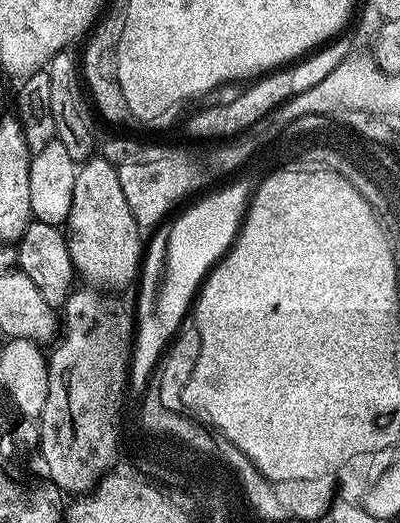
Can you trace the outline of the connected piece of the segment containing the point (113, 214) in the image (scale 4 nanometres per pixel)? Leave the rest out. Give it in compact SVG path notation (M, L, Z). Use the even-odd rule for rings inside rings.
M92 156L76 169L73 204L65 226L69 231L71 262L80 275L92 278L96 282L92 283L99 288L127 286L134 278L136 281L145 254L145 246L143 250L143 242L139 239L141 227L133 220L129 204L125 204L119 171L109 160Z

